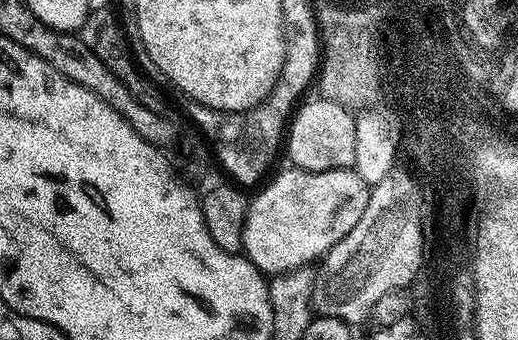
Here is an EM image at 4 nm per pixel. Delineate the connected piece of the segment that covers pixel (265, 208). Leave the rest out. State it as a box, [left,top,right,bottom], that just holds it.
[242,166,371,277]

